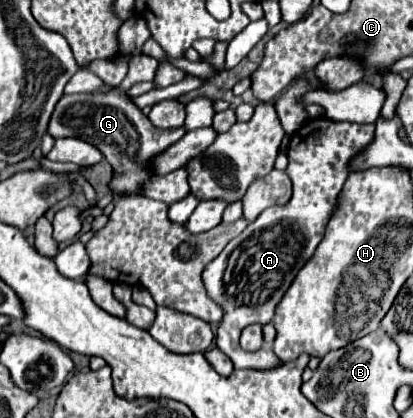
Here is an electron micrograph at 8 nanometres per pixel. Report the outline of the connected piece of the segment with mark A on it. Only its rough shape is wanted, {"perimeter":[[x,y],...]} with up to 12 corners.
{"perimeter":[[306,120],[290,202],[264,210],[204,268],[234,368],[272,368],[240,330],[272,320],[314,254],[374,124]]}

